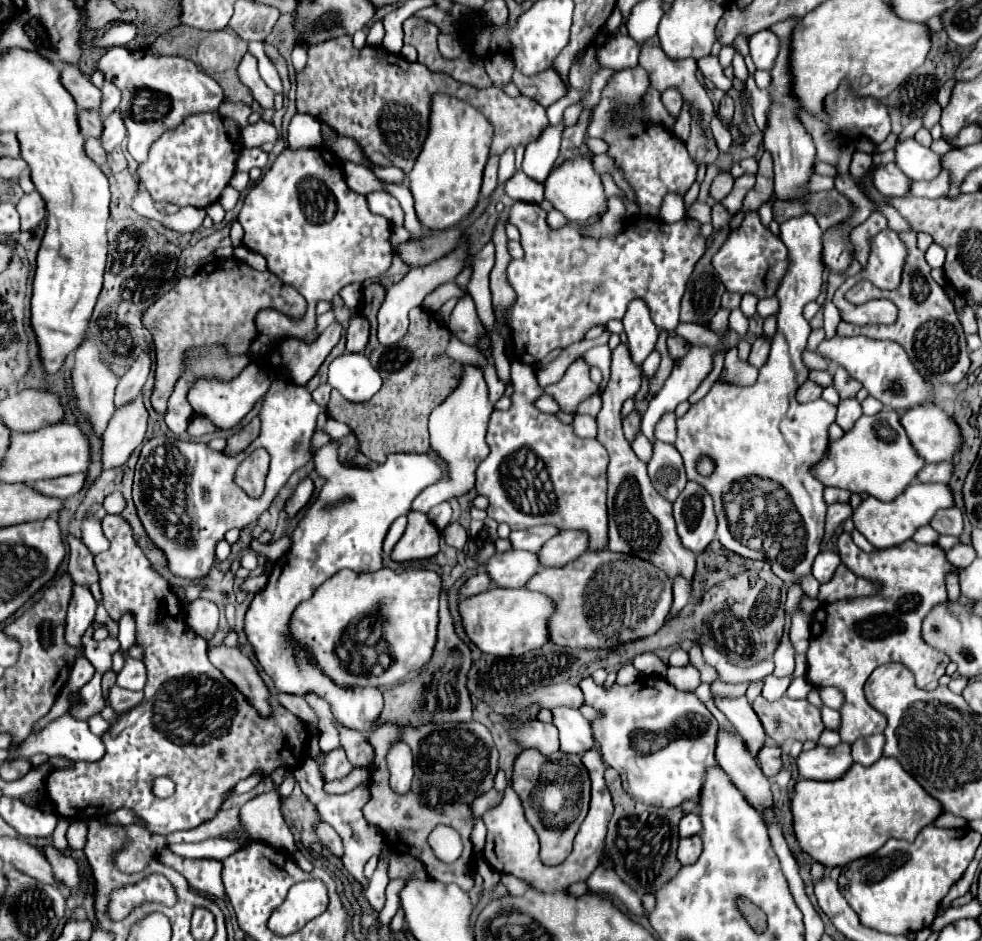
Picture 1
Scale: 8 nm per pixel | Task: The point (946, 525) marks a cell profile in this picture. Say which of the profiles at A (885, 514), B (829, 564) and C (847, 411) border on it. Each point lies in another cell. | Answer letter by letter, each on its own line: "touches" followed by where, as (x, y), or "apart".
A: touches (937, 511)
B: apart
C: apart

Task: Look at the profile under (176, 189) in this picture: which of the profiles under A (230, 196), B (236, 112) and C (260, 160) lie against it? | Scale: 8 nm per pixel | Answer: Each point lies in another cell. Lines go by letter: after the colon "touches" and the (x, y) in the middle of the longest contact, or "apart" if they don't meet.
A: touches (222, 192)
B: touches (230, 117)
C: touches (237, 159)

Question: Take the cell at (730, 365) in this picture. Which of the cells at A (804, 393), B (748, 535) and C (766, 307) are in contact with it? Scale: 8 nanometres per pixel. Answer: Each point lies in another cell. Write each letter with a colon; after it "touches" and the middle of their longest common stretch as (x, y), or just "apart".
A: apart
B: touches (741, 385)
C: apart

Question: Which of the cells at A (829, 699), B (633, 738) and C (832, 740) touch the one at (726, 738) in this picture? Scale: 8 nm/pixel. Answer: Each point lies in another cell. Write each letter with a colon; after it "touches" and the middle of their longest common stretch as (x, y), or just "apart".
A: apart
B: touches (715, 746)
C: apart

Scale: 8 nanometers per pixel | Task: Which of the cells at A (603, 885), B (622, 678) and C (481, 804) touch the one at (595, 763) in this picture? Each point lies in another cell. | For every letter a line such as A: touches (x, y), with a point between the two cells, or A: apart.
A: touches (589, 875)
B: apart
C: touches (493, 805)

